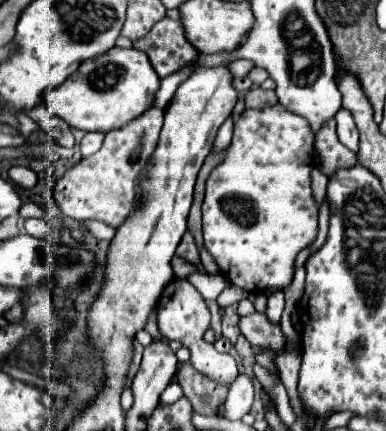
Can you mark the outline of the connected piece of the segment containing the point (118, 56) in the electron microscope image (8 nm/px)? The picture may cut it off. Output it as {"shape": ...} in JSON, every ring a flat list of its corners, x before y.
{"shape":[[113,46,105,54,85,60,81,68,73,72,59,88,51,88,51,92,45,94,45,104,53,114,63,118,73,128,107,134,111,130,123,128,147,112,155,102,159,86,161,78,155,74,155,68,143,50,133,46]]}

